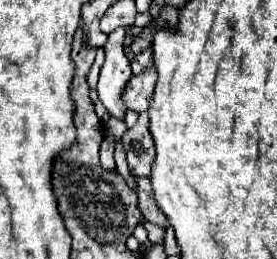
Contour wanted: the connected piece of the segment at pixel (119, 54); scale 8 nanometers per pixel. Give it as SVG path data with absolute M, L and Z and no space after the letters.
M119 27L109 35L105 43L105 63L99 75L99 83L97 83L99 99L103 101L107 111L119 119L123 119L127 111L123 103L123 91L133 75L129 59L123 51L123 41L127 37L127 31L129 27Z

